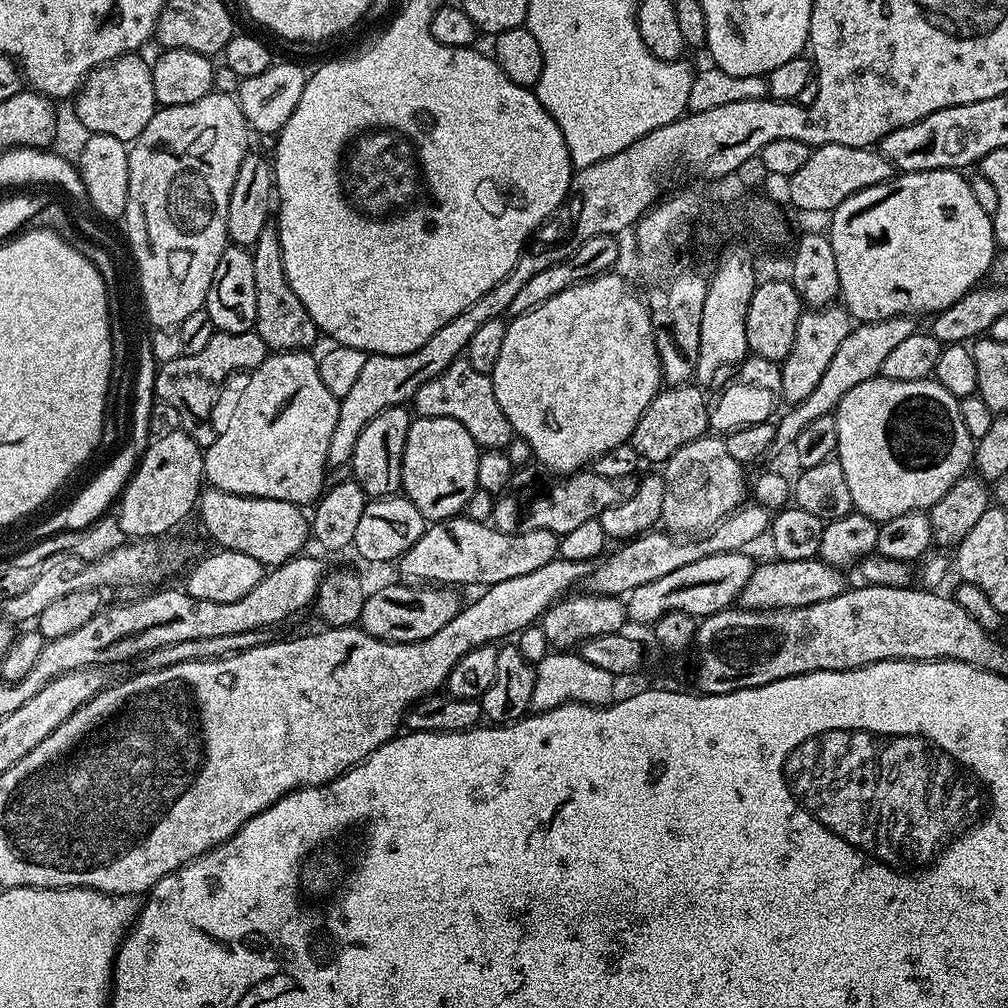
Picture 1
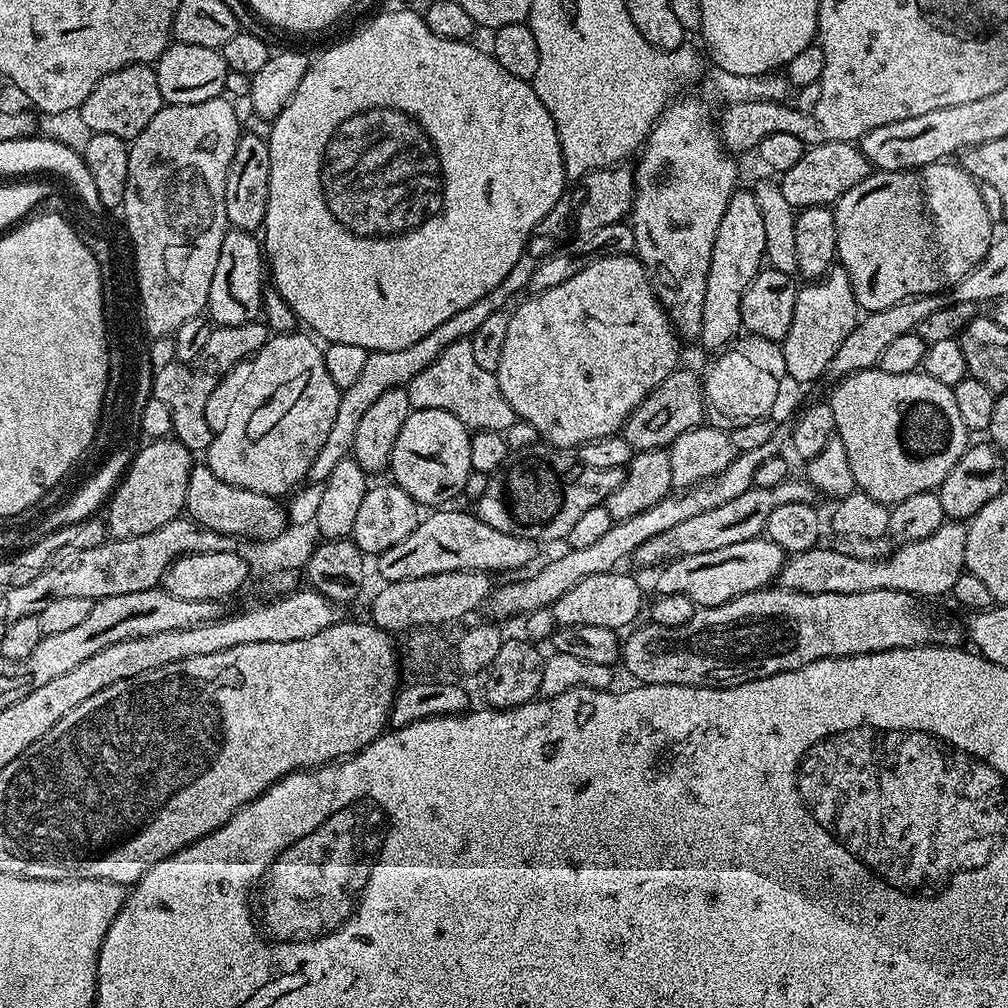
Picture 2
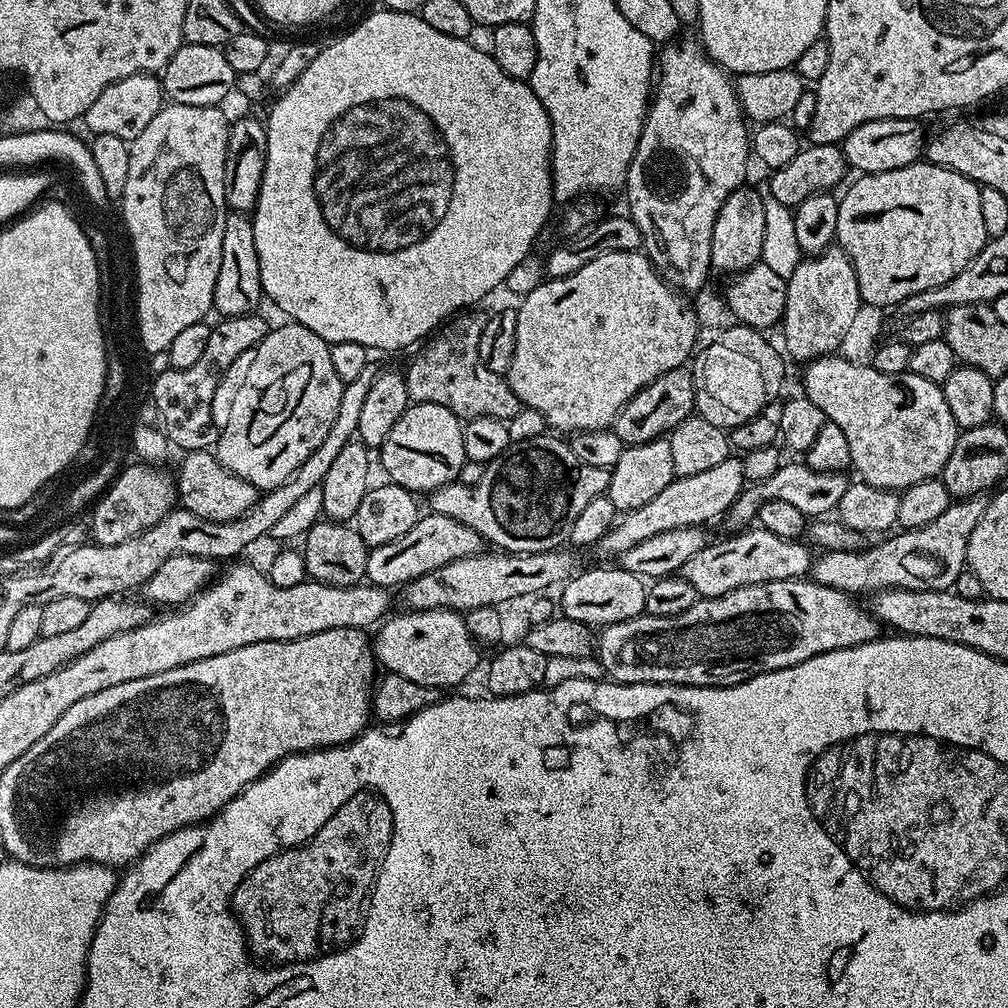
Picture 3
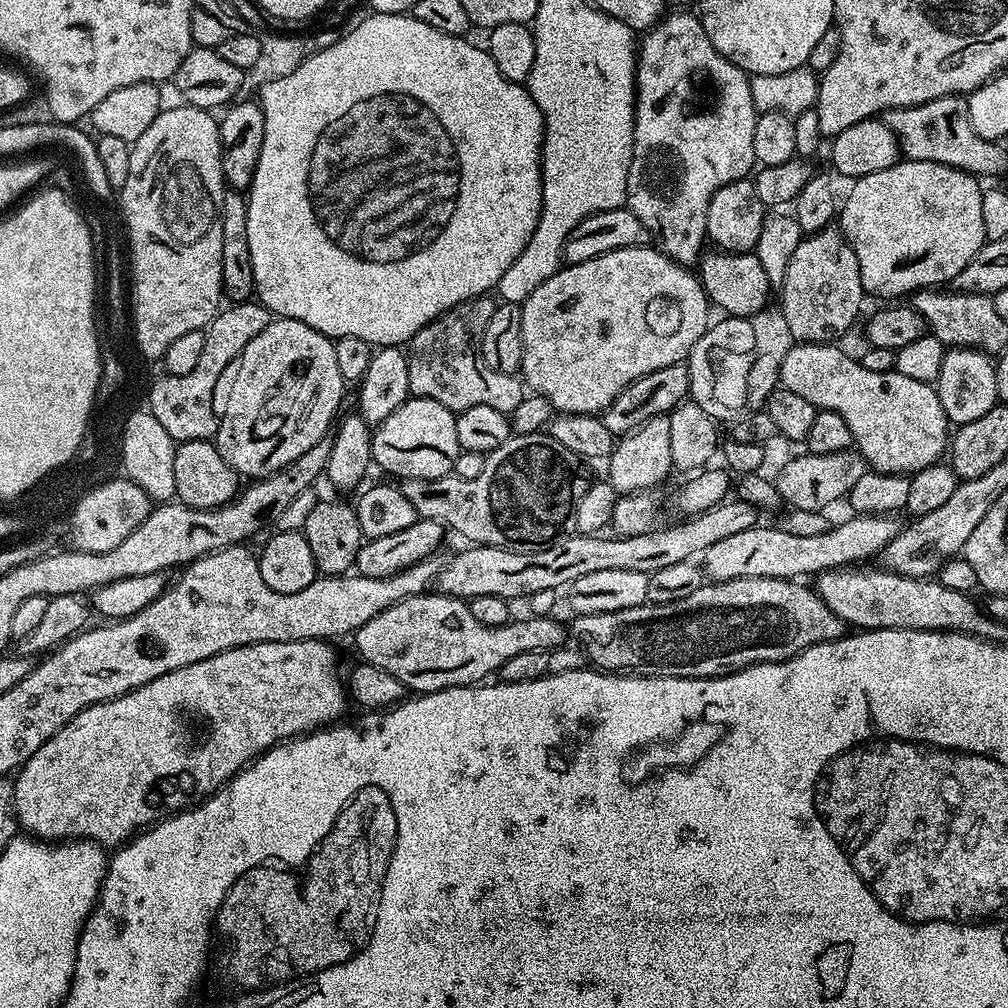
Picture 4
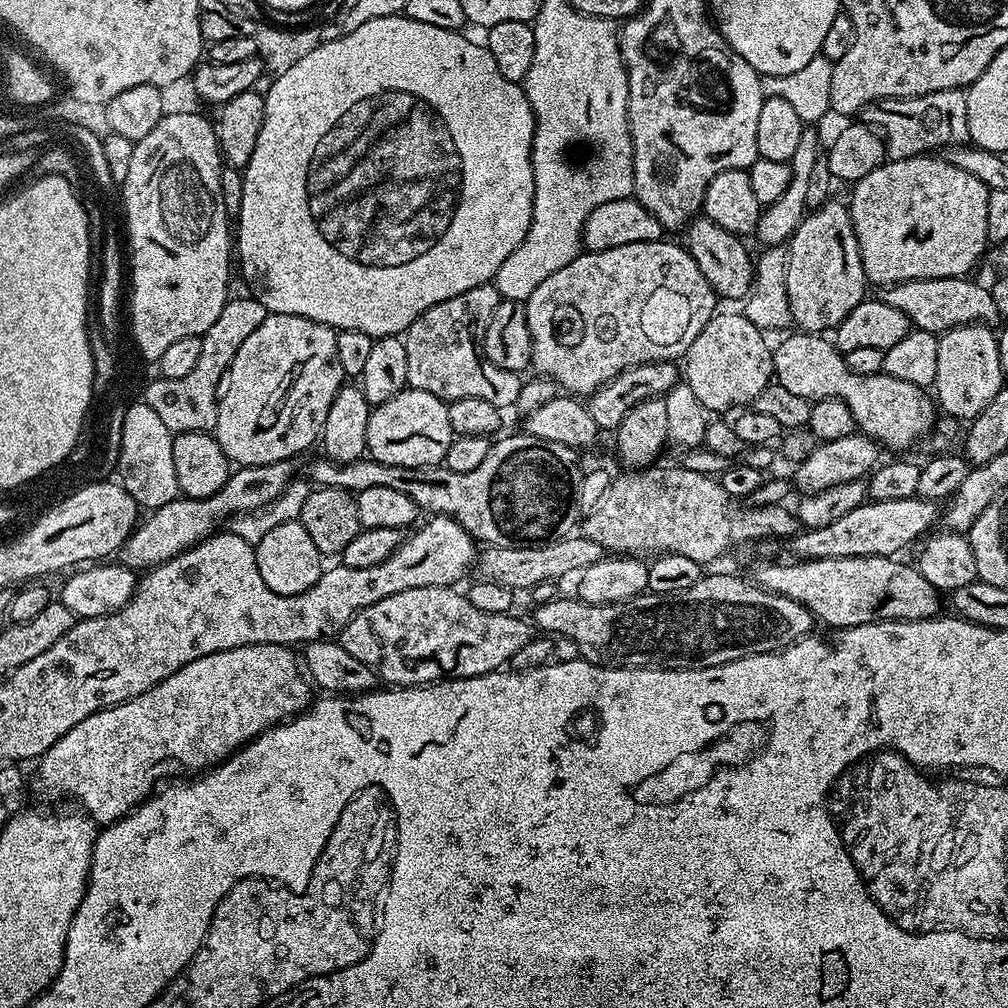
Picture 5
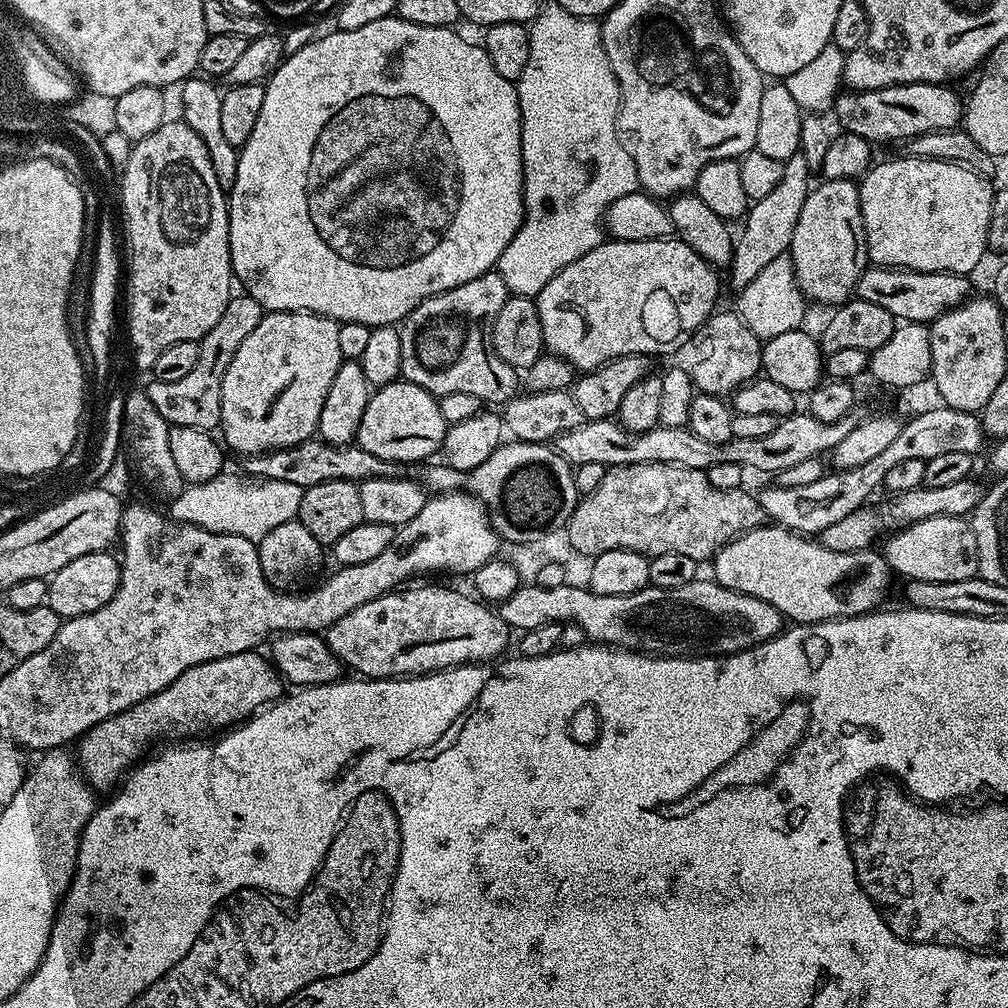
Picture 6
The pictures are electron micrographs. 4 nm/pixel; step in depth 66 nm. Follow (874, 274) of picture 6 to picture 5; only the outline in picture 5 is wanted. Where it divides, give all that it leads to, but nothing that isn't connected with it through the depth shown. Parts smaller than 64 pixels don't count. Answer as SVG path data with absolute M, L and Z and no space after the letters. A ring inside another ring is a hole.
M951 276L950 278L918 278L917 280L907 280L901 284L889 284L883 289L882 298L890 306L894 306L894 310L902 310L902 314L906 314L906 318L912 324L913 329L922 332L948 332L952 328L957 328L963 324L971 324L973 322L992 322L997 319L996 307L994 306L994 298L991 291L987 287L984 288L980 284L975 284L972 278L962 276Z

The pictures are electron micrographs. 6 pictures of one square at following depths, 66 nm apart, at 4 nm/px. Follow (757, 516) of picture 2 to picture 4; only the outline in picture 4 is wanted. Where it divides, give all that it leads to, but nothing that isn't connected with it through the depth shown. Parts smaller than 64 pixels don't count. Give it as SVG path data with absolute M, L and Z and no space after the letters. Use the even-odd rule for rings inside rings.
M855 450L847 452L835 452L834 454L814 454L808 452L804 456L796 456L774 479L774 487L780 495L781 501L788 508L797 508L798 510L810 510L811 512L824 512L828 510L831 504L836 504L847 497L850 490L854 490L854 482L858 482L858 478L862 478L862 474L866 470L864 457Z

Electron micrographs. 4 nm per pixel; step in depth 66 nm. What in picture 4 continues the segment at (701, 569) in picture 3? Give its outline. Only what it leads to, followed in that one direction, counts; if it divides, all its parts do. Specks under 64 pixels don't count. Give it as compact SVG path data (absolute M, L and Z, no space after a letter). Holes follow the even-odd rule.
M852 514L849 515L849 520L844 520L840 525L830 526L827 531L822 534L814 534L814 538L802 538L799 534L786 534L782 529L778 526L772 526L772 528L763 528L763 526L757 526L752 529L744 530L740 534L733 534L728 538L723 538L720 542L714 542L712 546L708 548L706 551L706 559L708 558L708 568L706 564L706 572L709 577L713 581L719 582L721 580L737 580L738 578L758 578L761 576L762 578L774 578L775 580L790 580L793 578L804 578L800 576L808 576L811 577L813 574L819 574L822 572L831 572L834 568L842 568L845 566L856 566L861 562L866 562L870 556L872 558L879 557L880 552L886 547L887 544L891 542L891 540L899 535L901 531L901 525L896 525L897 517L892 514L885 514L883 516L866 516L863 514Z

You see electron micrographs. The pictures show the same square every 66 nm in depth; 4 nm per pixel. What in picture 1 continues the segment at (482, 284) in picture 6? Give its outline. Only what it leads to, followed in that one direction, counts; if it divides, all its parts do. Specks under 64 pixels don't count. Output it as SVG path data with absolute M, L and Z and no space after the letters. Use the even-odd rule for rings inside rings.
M461 358L453 362L442 374L430 378L412 396L410 401L416 416L437 416L438 418L454 418L470 430L470 438L484 450L504 450L514 439L514 433L506 414L502 414L502 406L498 406L498 398L494 398L492 377L487 372L474 370L467 359Z

